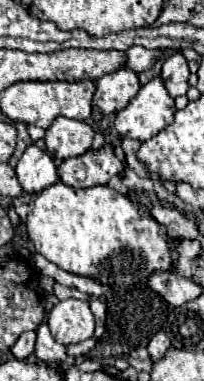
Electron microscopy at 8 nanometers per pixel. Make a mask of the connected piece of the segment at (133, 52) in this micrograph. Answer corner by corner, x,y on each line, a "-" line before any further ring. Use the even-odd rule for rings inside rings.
131,47
127,49
127,67
135,73
141,73
145,69
151,69
155,61
163,57
163,49
145,49
145,47

